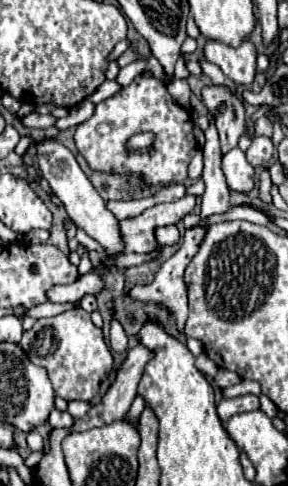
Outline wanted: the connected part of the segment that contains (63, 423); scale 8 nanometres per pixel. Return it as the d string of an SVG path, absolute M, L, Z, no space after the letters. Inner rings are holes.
M53 409L51 411L51 415L49 415L49 423L51 423L51 427L55 427L55 429L69 429L71 425L73 425L73 417L65 411L65 413L61 413L61 411L57 411L57 409Z

